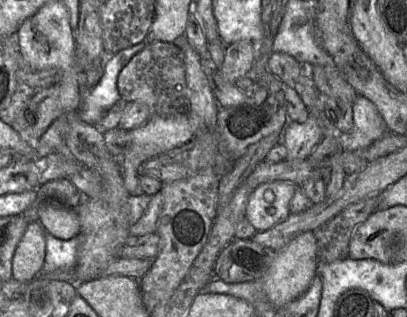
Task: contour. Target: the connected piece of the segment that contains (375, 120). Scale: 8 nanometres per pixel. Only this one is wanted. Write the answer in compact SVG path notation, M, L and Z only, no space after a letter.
M360 94L354 99L352 110L354 127L351 132L341 135L342 152L366 148L391 133L377 108Z

